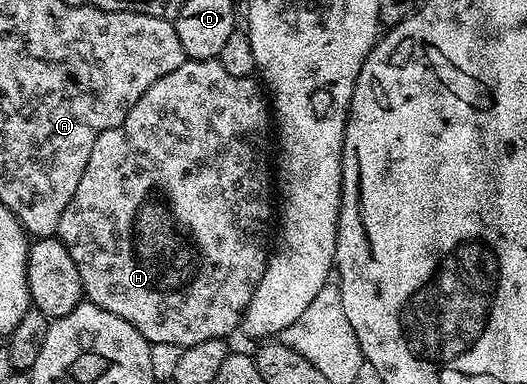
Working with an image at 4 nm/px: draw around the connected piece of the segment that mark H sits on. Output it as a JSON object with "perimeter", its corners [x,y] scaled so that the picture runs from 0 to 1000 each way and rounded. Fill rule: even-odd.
{"perimeter":[[[349,154],[336,182],[298,203],[298,214],[290,214],[290,224],[283,224],[283,234],[260,255],[252,286],[237,297],[237,318],[199,339],[184,370],[176,370],[169,422],[161,422],[161,453],[154,453],[154,477],[146,482],[131,536],[123,536],[123,557],[116,557],[108,622],[120,633],[123,651],[131,651],[131,672],[139,672],[146,714],[154,714],[159,773],[171,789],[192,797],[192,807],[207,807],[207,818],[237,828],[237,839],[262,859],[285,898],[321,891],[351,909],[374,901],[374,891],[431,885],[436,865],[452,867],[465,807],[488,755],[488,734],[495,734],[495,714],[503,714],[510,664],[507,581],[518,573],[518,427],[507,419],[507,352],[512,344],[516,352],[518,302],[493,211],[476,198],[435,193],[435,182],[427,182],[414,154]]]}

